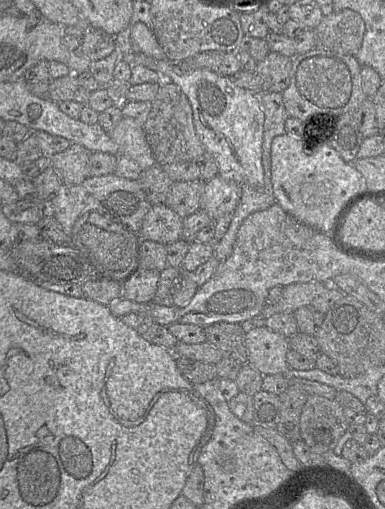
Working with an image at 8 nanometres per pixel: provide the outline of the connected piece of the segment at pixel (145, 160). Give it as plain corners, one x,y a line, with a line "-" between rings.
124,117
113,129
110,137
117,144
120,154
133,159
146,170
156,164
151,148
146,140
143,125
131,117

